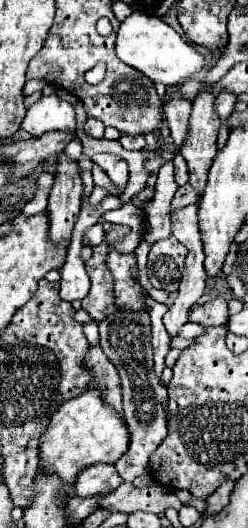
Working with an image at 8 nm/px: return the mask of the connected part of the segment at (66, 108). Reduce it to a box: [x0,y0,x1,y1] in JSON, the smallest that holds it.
[22,95,76,135]

